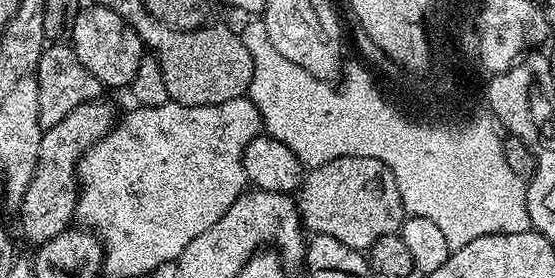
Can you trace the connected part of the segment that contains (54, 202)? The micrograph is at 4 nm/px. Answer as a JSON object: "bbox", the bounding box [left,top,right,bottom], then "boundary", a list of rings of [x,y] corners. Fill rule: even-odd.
{"bbox":[17,100,117,244],"boundary":[[[107,100],[86,102],[65,120],[53,124],[53,128],[43,131],[41,136],[41,152],[37,160],[37,168],[33,172],[33,180],[29,180],[29,188],[25,188],[23,202],[17,208],[19,226],[23,234],[34,244],[42,244],[53,240],[72,225],[75,217],[75,205],[79,199],[79,183],[77,171],[79,159],[97,140],[104,138],[117,121],[117,113]]]}

